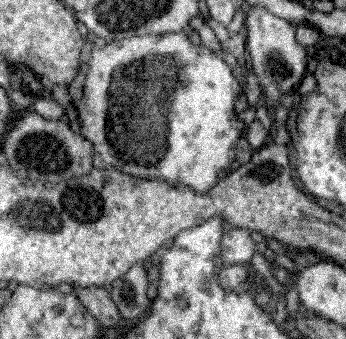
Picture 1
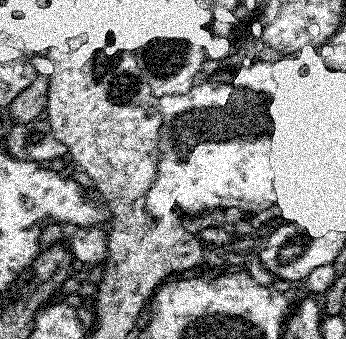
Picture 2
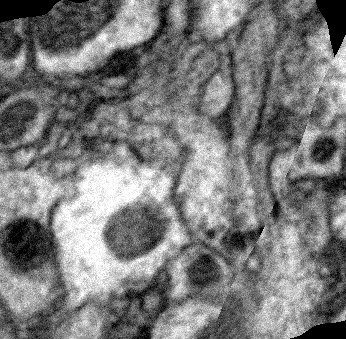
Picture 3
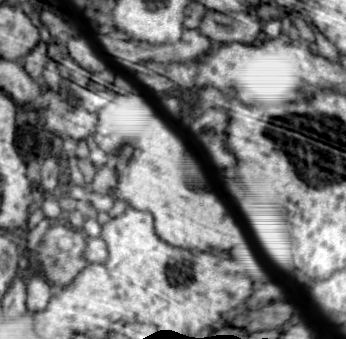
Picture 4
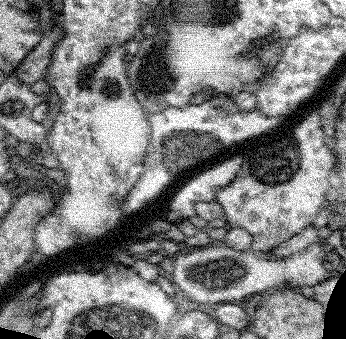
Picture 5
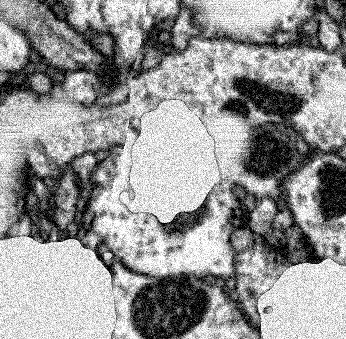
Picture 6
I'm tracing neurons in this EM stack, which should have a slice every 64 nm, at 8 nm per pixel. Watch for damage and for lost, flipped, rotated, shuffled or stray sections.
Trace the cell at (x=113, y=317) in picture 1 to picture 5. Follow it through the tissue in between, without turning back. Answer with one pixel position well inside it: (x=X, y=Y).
(x=34, y=68)

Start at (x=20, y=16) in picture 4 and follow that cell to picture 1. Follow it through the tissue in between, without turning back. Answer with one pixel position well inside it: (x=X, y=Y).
(x=333, y=293)

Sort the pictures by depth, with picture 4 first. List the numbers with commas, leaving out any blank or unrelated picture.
4, 3, 5, 6, 2, 1

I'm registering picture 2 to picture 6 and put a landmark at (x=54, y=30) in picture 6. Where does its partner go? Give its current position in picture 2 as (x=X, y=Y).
(x=39, y=278)

